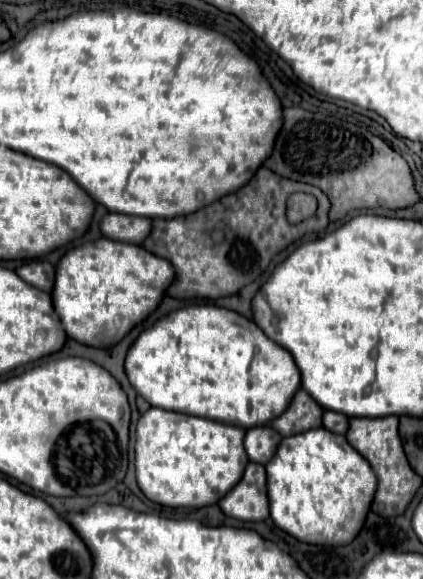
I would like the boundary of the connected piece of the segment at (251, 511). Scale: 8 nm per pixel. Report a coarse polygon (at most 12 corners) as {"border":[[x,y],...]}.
{"border":[[247,463],[241,481],[219,499],[225,515],[269,515],[265,467]]}

